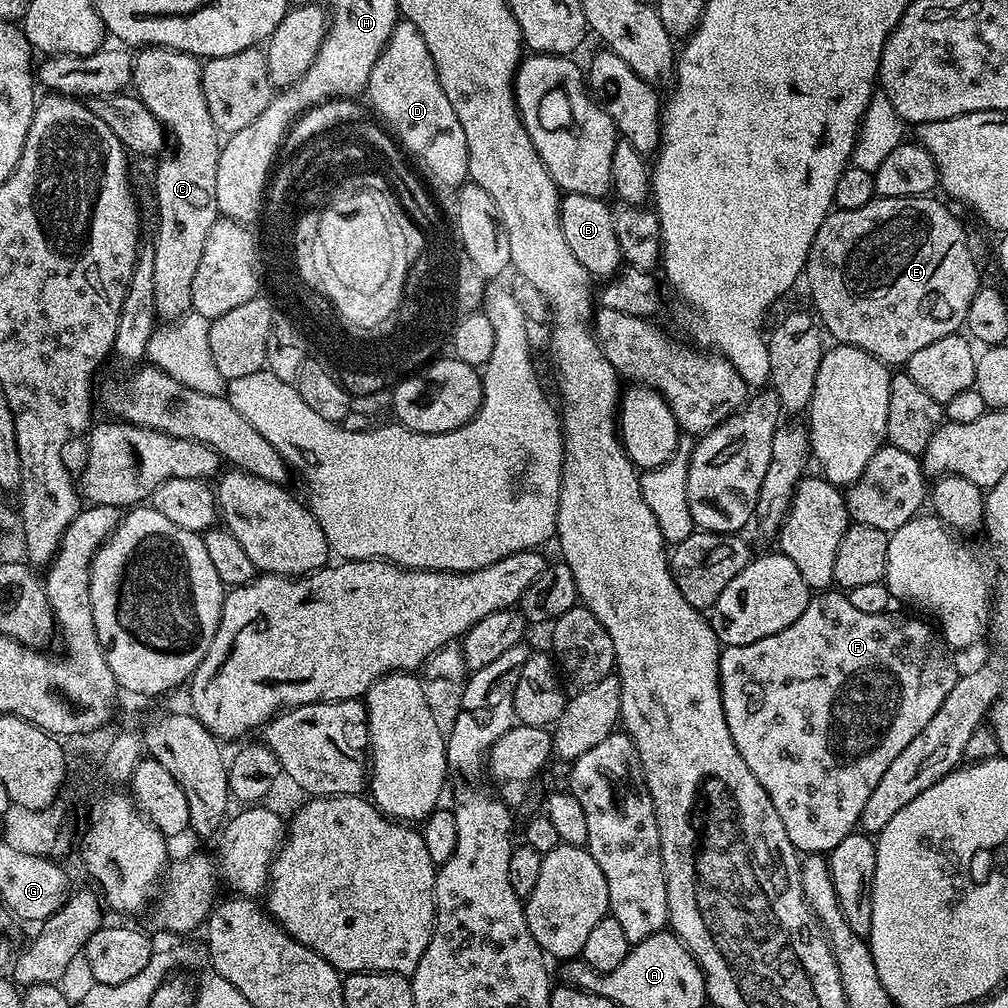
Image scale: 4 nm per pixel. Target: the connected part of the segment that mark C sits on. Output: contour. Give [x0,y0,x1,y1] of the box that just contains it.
[131,48,222,322]

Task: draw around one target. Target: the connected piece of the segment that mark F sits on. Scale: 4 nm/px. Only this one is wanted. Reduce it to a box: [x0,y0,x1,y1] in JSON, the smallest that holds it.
[720,590,958,854]

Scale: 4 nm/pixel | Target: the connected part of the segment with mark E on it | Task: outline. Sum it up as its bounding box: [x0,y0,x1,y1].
[803,196,982,366]

